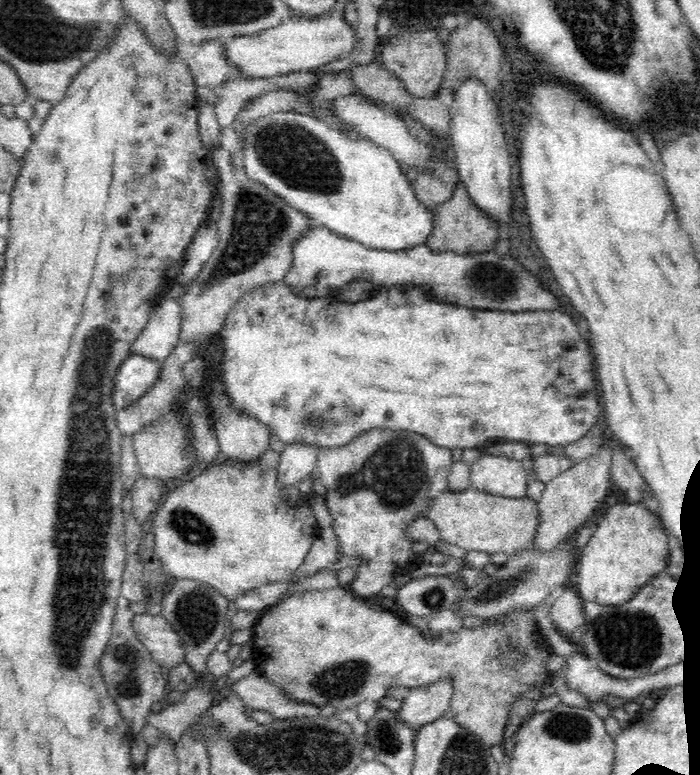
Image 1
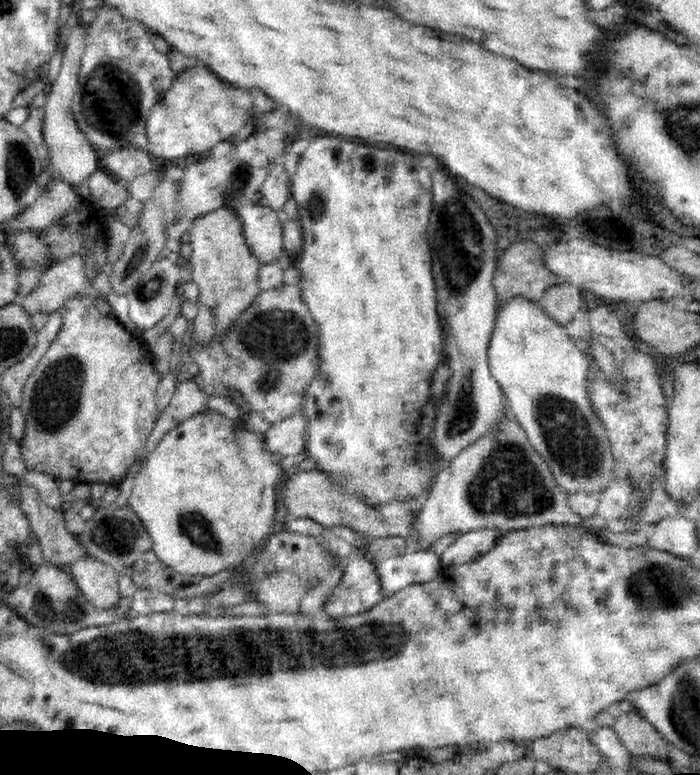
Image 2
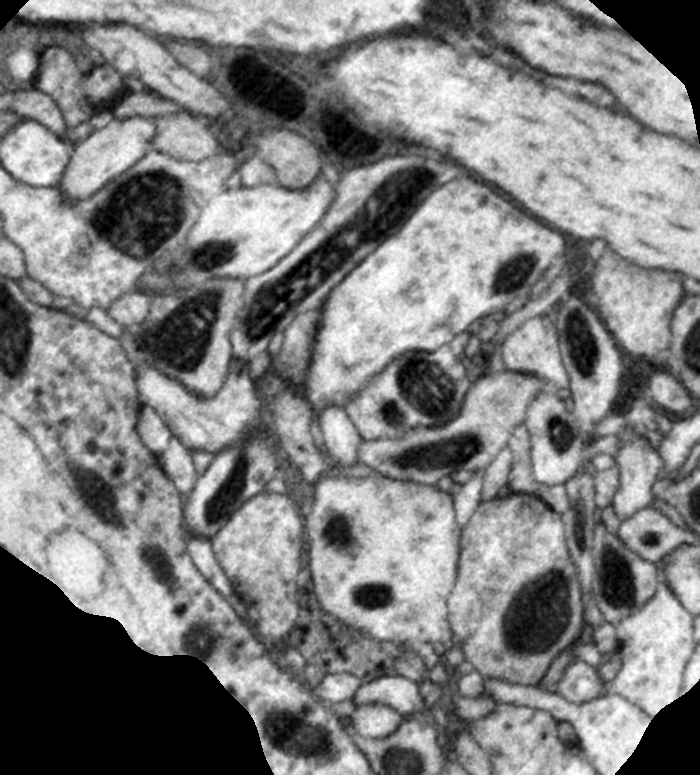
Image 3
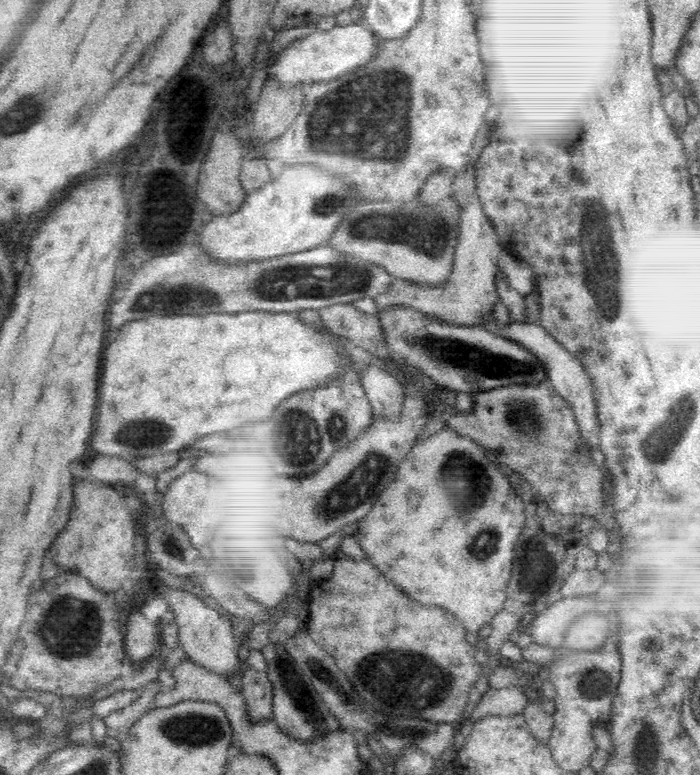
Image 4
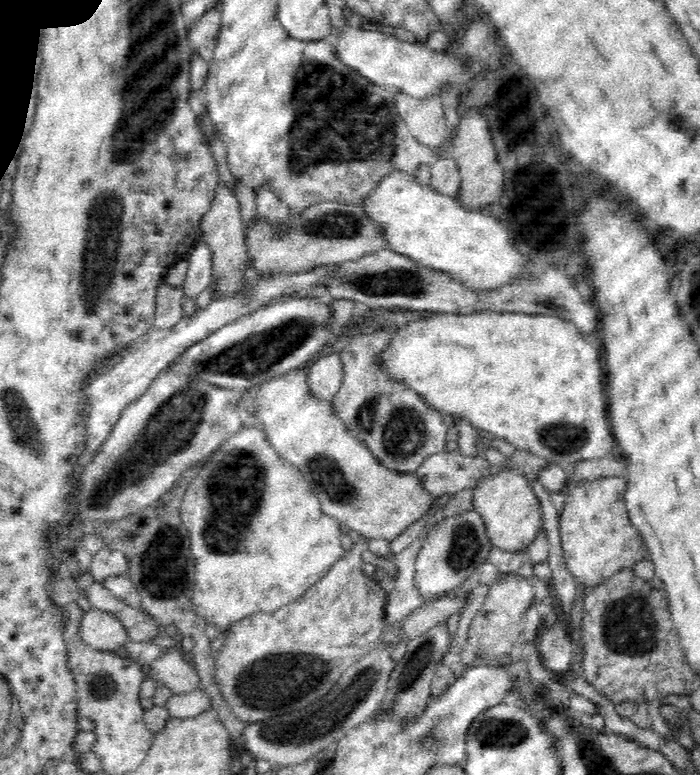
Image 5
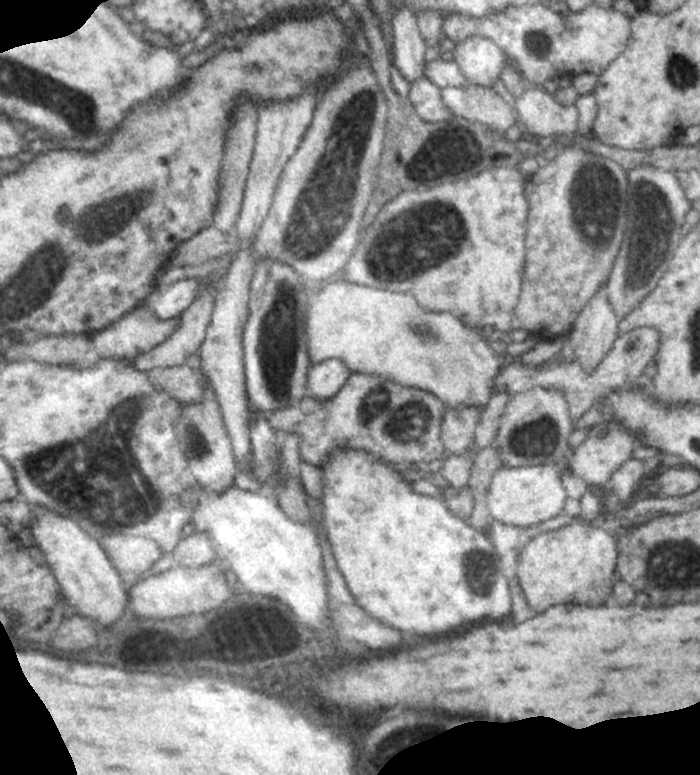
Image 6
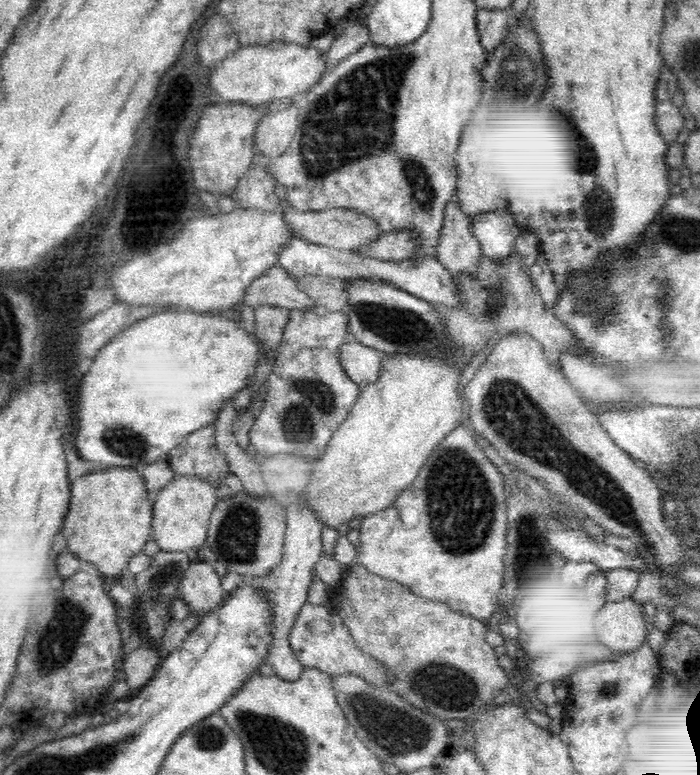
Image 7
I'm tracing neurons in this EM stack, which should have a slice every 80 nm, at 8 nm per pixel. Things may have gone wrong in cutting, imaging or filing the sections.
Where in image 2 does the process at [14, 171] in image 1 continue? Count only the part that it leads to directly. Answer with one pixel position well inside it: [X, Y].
[568, 752]

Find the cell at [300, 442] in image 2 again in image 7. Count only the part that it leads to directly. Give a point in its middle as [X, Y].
[363, 364]

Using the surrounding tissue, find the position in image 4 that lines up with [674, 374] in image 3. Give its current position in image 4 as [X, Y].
[120, 618]

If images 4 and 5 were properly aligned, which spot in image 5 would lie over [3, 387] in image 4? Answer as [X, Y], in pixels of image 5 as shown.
[696, 387]

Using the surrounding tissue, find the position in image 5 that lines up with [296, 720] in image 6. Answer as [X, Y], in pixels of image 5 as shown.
[639, 216]

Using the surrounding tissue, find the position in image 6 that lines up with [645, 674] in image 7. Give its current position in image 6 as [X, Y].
[510, 9]

